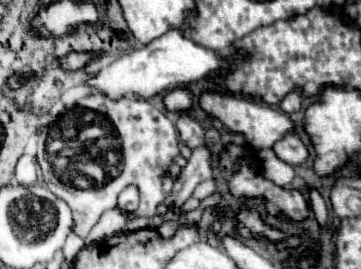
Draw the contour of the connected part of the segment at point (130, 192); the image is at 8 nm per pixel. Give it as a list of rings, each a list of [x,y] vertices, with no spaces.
[[[129,184],[121,194],[119,194],[119,204],[121,204],[121,208],[125,208],[125,210],[135,210],[137,208],[137,204],[139,204],[139,190],[137,190],[137,186],[133,186],[133,184]]]

